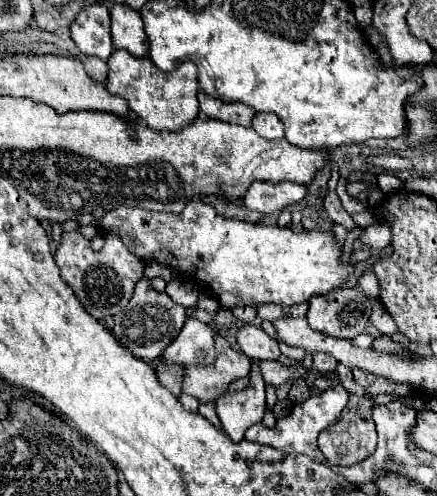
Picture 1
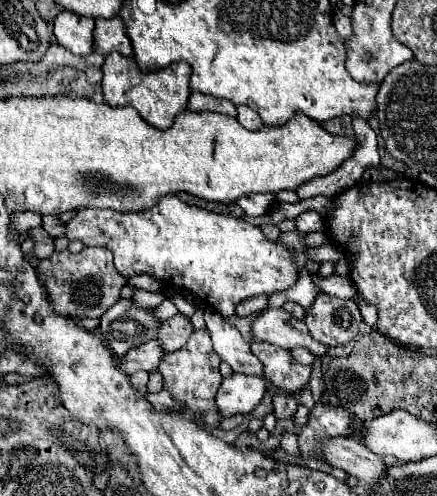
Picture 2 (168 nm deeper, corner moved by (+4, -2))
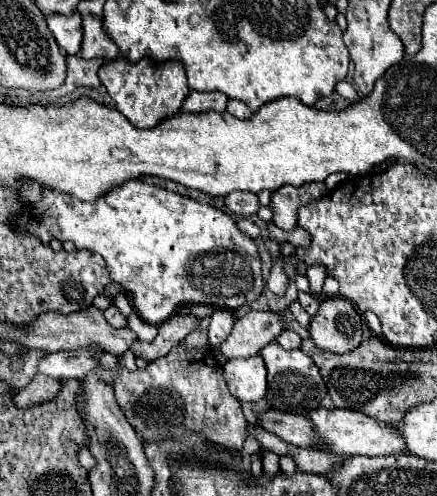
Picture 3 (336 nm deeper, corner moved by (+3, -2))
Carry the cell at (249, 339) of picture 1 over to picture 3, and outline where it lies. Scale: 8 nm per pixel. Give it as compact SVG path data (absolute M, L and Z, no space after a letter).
M269 343L269 347L261 349L261 357L265 359L265 365L267 365L265 401L273 409L309 415L307 411L321 407L321 401L327 395L327 387L325 387L325 381L317 369L317 365L313 363L313 359L309 355L305 355L303 351L287 351L279 343Z

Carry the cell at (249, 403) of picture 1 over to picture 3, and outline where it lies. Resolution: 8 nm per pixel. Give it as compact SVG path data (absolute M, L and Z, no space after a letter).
M261 355L249 359L227 359L223 375L233 397L239 401L259 401L267 391L267 369Z

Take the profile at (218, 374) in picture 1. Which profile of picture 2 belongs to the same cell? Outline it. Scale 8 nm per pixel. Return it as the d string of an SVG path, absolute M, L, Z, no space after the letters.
M198 329L192 333L188 343L172 353L166 353L160 361L160 373L164 377L164 389L168 389L174 399L184 401L188 409L192 409L196 415L204 417L206 427L218 427L220 415L214 405L214 395L222 383L222 375L218 371L220 357L216 355L212 347L212 337L208 335L208 329Z

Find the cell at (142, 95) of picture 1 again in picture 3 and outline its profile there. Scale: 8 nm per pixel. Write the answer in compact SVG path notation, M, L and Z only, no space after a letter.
M119 57L113 61L105 61L105 65L99 69L99 79L105 85L111 99L115 101L117 109L125 117L129 117L137 127L143 129L155 127L163 117L177 113L185 97L189 95L185 69L181 67L181 63L173 63L173 61L161 63L157 67L155 63L151 63L151 59L141 59L137 63L131 63Z

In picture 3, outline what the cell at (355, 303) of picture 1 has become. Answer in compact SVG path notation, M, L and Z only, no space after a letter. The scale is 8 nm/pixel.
M329 297L321 301L319 313L311 319L309 333L319 349L347 353L361 343L361 325L361 315L347 299Z

